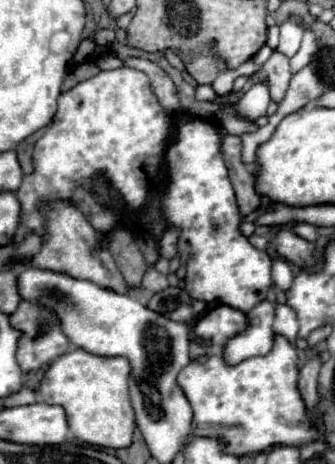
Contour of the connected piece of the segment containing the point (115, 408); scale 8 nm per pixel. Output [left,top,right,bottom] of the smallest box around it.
[39,349,135,447]

